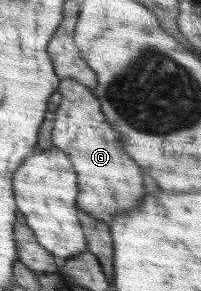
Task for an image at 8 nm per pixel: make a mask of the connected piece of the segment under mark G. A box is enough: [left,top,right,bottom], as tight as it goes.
[52,79,144,224]

